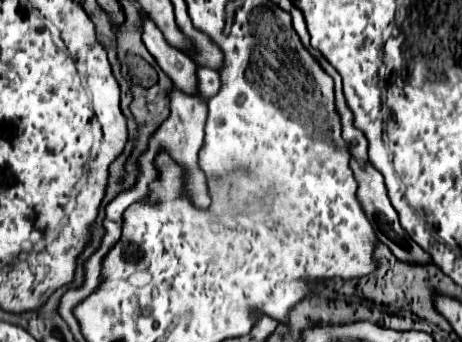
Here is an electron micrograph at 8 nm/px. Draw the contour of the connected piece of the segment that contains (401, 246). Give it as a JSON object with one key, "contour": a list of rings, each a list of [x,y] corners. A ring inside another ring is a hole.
{"contour":[[[326,63],[326,67],[322,67],[330,77],[334,77],[334,89],[336,89],[336,101],[338,101],[338,111],[342,115],[342,129],[344,129],[344,139],[352,145],[352,171],[354,171],[354,177],[358,181],[358,197],[360,197],[360,203],[364,205],[364,211],[368,213],[368,219],[372,219],[372,227],[376,229],[380,241],[396,255],[398,261],[404,261],[404,263],[410,263],[410,265],[430,265],[432,263],[432,257],[416,243],[412,241],[412,237],[402,229],[400,221],[398,221],[398,213],[394,211],[390,199],[388,199],[388,191],[386,191],[386,185],[384,185],[384,177],[382,173],[370,163],[368,159],[368,139],[364,137],[364,133],[354,127],[354,113],[350,111],[346,99],[344,99],[344,91],[342,91],[342,77],[336,69],[332,69],[330,63]]]}

